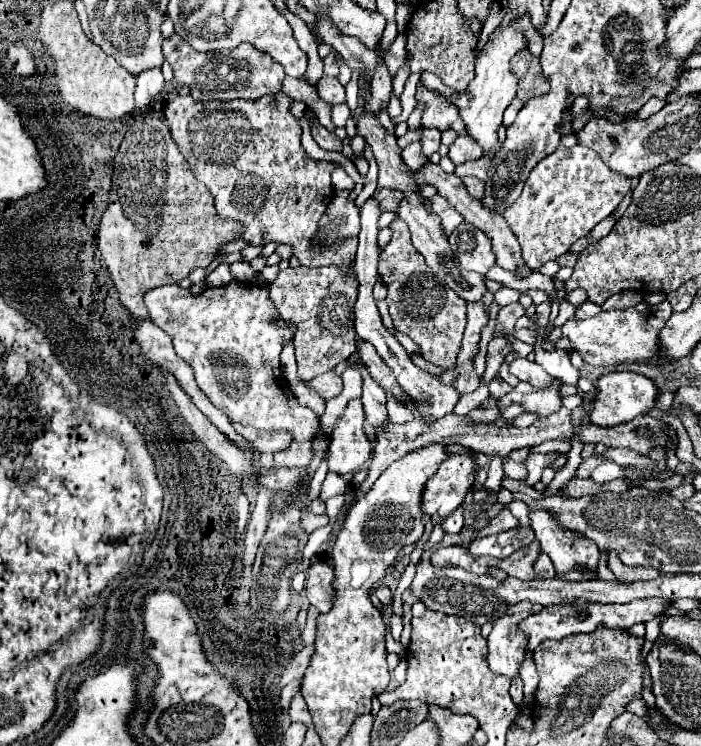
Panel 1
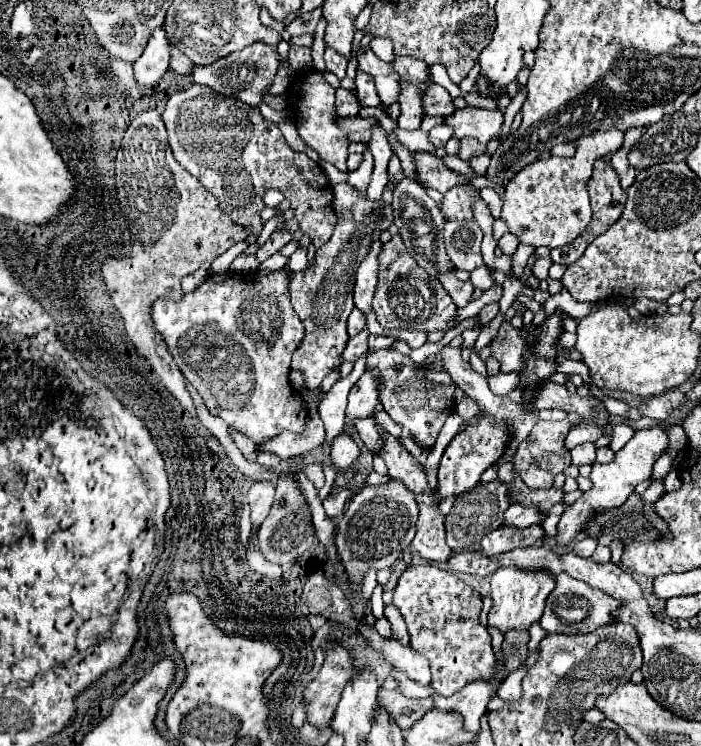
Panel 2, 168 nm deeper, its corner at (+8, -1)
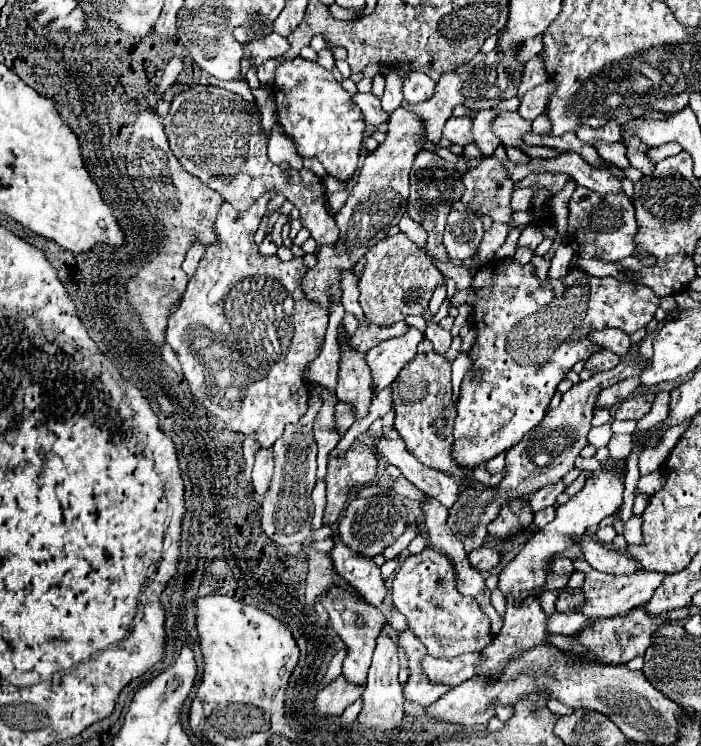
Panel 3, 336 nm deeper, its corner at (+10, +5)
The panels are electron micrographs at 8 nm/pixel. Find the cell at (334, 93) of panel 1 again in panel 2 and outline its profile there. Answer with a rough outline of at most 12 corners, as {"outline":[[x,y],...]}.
{"outline":[[346,89],[336,91],[340,117],[358,117],[362,103]]}

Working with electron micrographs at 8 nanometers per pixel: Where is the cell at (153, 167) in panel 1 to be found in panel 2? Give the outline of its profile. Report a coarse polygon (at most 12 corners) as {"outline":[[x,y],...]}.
{"outline":[[158,115],[126,129],[128,257],[102,273],[128,339],[192,415],[150,303],[246,239],[178,165]]}

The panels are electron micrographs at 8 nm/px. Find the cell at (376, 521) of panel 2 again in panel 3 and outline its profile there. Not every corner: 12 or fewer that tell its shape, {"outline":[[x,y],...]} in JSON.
{"outline":[[394,495],[352,499],[338,521],[344,545],[374,557],[408,527]]}

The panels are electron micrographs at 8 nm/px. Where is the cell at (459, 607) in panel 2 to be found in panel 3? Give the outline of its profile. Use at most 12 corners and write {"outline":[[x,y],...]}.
{"outline":[[440,551],[400,565],[392,601],[432,657],[480,653],[490,619]]}

